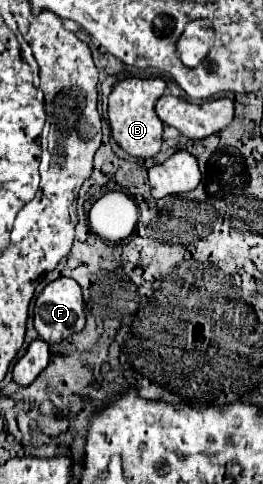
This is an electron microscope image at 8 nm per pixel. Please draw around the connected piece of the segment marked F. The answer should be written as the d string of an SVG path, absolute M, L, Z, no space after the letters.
M59 278L59 280L47 284L45 290L37 296L33 312L35 312L33 326L39 334L39 338L45 340L47 344L57 344L69 336L73 336L75 332L83 330L83 326L85 326L85 304L83 304L81 288L73 278Z

